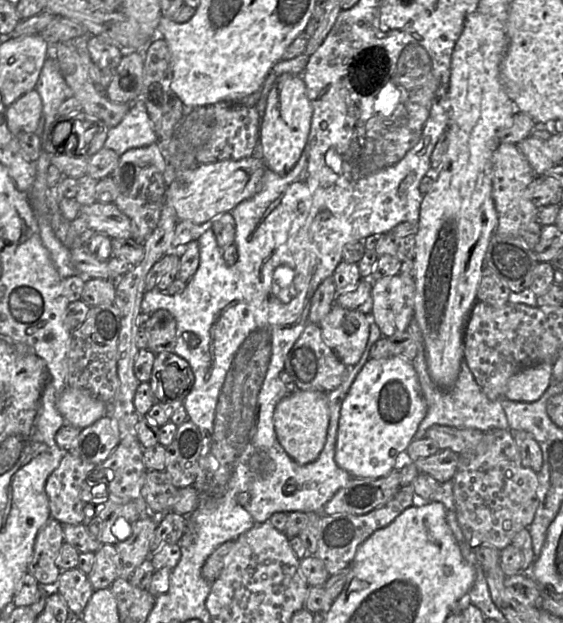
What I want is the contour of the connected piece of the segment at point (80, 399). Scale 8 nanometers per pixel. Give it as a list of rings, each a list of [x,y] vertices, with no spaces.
[[[66,387],[59,395],[56,407],[65,423],[83,429],[109,414],[109,405],[91,392]]]

